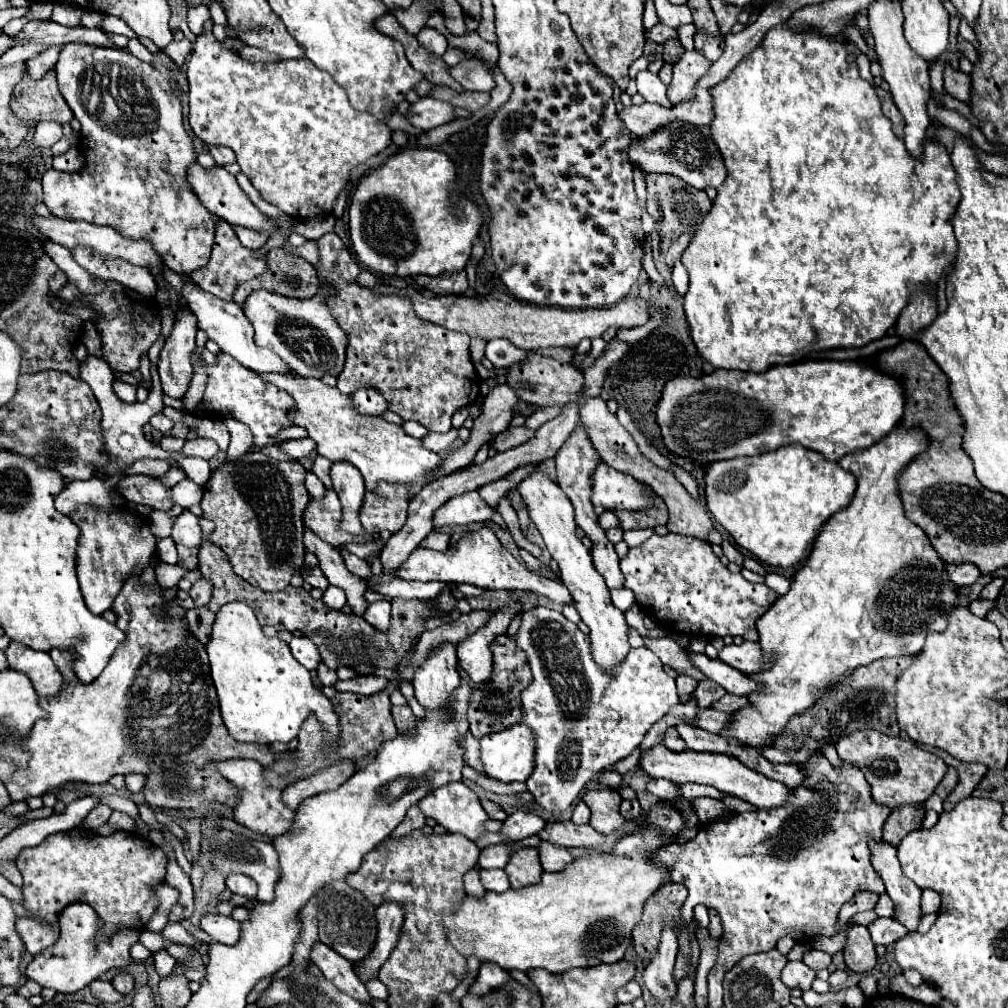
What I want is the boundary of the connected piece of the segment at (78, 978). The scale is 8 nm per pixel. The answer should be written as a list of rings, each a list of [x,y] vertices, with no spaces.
[[[70,903],[58,919],[60,939],[56,945],[38,953],[26,967],[26,977],[36,981],[40,987],[52,987],[58,993],[76,993],[98,979],[112,967],[126,967],[130,963],[130,945],[138,941],[136,931],[122,931],[108,941],[96,941],[98,933],[98,913],[86,903]]]

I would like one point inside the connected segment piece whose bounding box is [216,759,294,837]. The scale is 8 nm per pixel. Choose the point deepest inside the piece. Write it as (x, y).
(259, 808)

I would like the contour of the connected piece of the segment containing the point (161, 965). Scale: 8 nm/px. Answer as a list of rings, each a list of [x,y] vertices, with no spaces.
[[[158,951],[158,953],[154,953],[154,955],[152,955],[152,959],[154,959],[156,973],[158,973],[160,977],[168,977],[168,975],[170,975],[170,971],[172,971],[172,967],[176,965],[174,957],[170,957],[170,955],[168,955],[168,951]]]

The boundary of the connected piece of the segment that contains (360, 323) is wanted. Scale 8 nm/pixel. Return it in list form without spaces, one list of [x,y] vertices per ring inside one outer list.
[[[326,233],[318,239],[320,249],[320,267],[318,279],[320,285],[328,283],[338,289],[336,297],[330,299],[330,309],[340,327],[350,335],[348,349],[346,349],[346,365],[342,373],[338,375],[338,389],[340,393],[352,395],[360,387],[372,387],[378,389],[384,399],[388,401],[388,409],[398,413],[402,419],[412,419],[424,425],[428,431],[448,433],[452,429],[450,419],[454,411],[472,405],[480,395],[480,377],[474,371],[474,365],[470,361],[468,345],[470,337],[464,333],[448,331],[444,327],[438,327],[428,321],[420,321],[412,309],[412,303],[408,297],[396,297],[396,295],[376,295],[366,287],[356,285],[356,275],[360,273],[358,263],[352,259],[350,251],[342,243],[342,239],[336,233]]]

